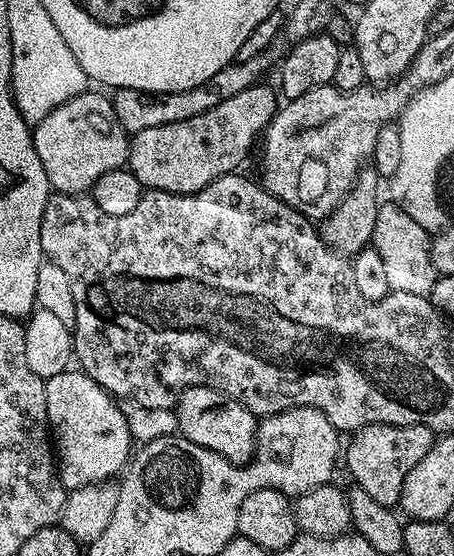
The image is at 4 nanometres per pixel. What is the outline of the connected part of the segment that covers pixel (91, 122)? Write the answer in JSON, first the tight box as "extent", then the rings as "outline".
{"extent":[33,91,129,194],"outline":[[[88,91],[61,103],[45,119],[34,126],[33,136],[41,167],[57,193],[86,194],[105,175],[105,171],[121,169],[127,163],[129,134],[122,129],[110,96]]]}

